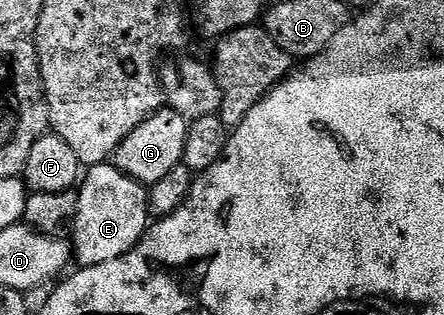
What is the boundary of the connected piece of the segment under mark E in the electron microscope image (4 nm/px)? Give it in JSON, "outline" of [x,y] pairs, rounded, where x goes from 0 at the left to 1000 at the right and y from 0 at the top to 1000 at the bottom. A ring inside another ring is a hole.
{"outline":[[[252,514],[218,517],[189,546],[178,581],[178,603],[169,619],[169,667],[160,698],[160,737],[164,733],[164,771],[160,768],[160,810],[176,822],[182,848],[223,841],[232,829],[264,822],[306,784],[318,749],[331,730],[331,606],[320,584],[275,552]]]}

